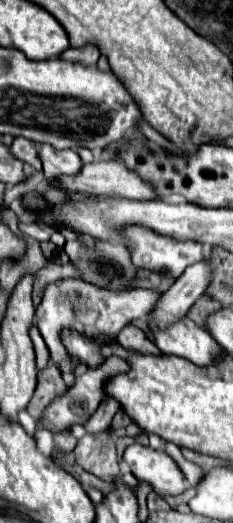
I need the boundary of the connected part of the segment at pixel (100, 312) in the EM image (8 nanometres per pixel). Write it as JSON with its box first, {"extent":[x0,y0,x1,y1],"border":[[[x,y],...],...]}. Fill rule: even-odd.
{"extent":[35,278,163,372],"border":[[[61,278],[61,280],[55,280],[45,286],[43,300],[35,308],[35,324],[39,326],[41,336],[51,352],[51,360],[55,360],[55,364],[61,368],[61,372],[75,372],[75,364],[69,360],[67,350],[63,348],[61,338],[59,338],[59,332],[63,328],[71,328],[71,330],[77,330],[87,336],[107,334],[107,336],[115,338],[119,334],[119,330],[125,324],[129,324],[131,320],[147,320],[149,314],[155,310],[161,296],[163,296],[163,292],[145,290],[145,288],[127,290],[127,292],[105,292],[105,290],[95,288],[77,278]]]}

